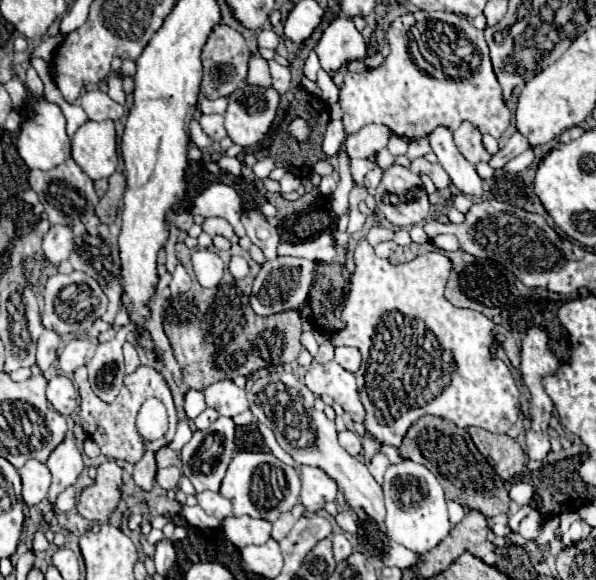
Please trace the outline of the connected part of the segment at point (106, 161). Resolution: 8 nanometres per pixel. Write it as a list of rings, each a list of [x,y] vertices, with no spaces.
[[[86,121],[72,139],[72,157],[94,181],[108,179],[118,165],[114,121]]]

